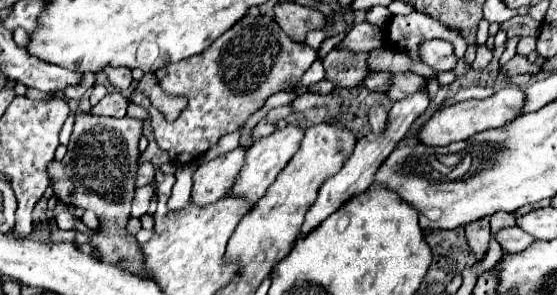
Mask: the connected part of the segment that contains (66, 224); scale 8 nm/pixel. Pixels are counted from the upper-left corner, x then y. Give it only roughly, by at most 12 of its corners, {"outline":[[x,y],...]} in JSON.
{"outline":[[70,213],[56,215],[56,225],[62,230],[95,233],[100,228],[90,229],[78,223]]}

